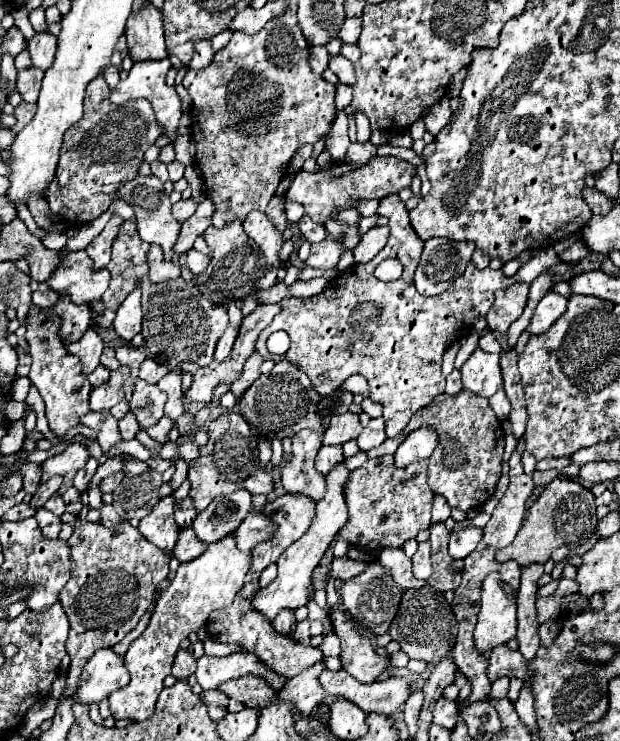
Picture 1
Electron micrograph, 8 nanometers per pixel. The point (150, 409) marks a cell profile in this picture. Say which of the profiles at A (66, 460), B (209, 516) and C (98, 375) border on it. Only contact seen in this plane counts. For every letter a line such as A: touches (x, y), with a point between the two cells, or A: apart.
A: apart
B: apart
C: apart

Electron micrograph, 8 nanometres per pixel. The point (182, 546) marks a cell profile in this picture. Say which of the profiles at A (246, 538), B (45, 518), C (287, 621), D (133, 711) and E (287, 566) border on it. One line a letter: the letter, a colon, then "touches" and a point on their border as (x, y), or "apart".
A: apart
B: apart
C: apart
D: touches (195, 556)
E: apart

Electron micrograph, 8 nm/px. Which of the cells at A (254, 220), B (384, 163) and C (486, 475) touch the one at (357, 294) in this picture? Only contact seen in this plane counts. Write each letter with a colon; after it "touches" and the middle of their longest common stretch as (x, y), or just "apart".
A: apart
B: touches (388, 195)
C: touches (415, 413)

